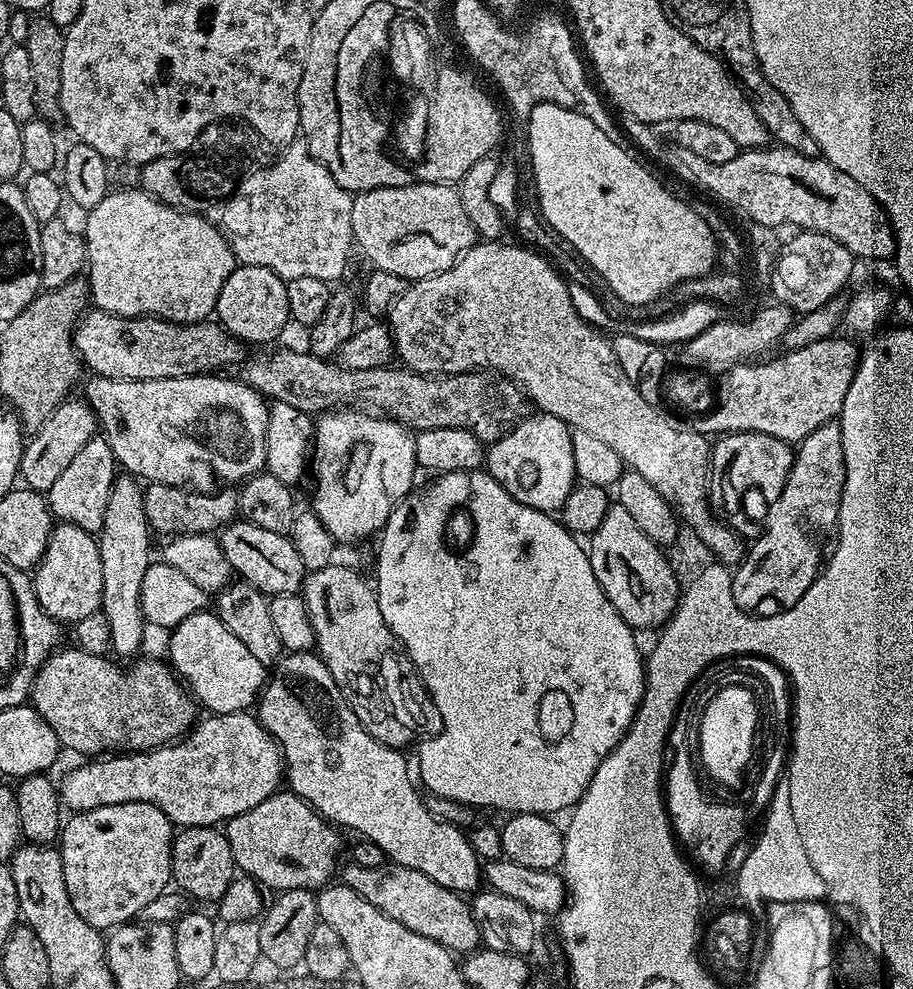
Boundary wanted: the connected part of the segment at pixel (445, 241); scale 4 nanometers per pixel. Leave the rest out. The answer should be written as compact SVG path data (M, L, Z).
M407 184L355 193L352 198L352 239L355 247L364 251L373 269L390 270L390 274L398 274L398 278L415 282L450 270L477 243L478 237L476 227L462 206L459 191L452 184Z

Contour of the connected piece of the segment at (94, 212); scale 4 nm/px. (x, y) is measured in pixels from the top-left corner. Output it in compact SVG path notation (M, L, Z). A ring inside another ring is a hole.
M136 186L125 192L109 191L98 206L87 209L88 221L82 227L88 248L86 283L91 303L99 311L115 316L156 316L175 324L198 324L215 313L218 294L226 278L238 267L238 261L224 233L207 215L184 210L164 204Z

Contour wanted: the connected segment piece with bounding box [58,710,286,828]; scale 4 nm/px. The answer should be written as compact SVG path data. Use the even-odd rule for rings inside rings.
M251 711L230 714L208 714L183 738L169 742L163 748L149 748L146 752L112 754L107 758L92 758L88 764L72 768L61 780L58 791L65 809L73 813L98 810L98 806L118 806L126 802L146 802L158 806L162 814L180 828L211 828L223 825L246 810L254 810L258 802L270 798L281 787L285 775L280 745Z

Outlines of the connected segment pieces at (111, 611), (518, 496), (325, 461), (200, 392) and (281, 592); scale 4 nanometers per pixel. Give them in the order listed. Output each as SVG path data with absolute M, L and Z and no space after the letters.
M117 475L106 502L106 518L98 534L102 558L102 611L110 622L112 652L117 657L135 657L140 652L143 626L146 623L140 609L142 580L150 563L148 557L150 529L144 509L144 488L131 475Z
M550 414L525 415L501 440L493 440L486 448L486 470L497 482L518 502L530 506L539 512L559 513L560 507L570 498L570 490L578 481L574 470L574 446L572 445L572 429L562 418L554 418Z
M343 408L323 413L314 424L312 438L312 472L316 474L312 510L337 543L352 544L379 533L397 505L413 491L417 483L416 438L396 420L363 409Z
M201 374L198 376L179 376L178 378L158 378L157 380L111 380L105 376L93 375L92 381L88 385L83 385L83 399L92 408L92 413L96 415L99 427L108 441L110 450L114 454L117 465L125 473L139 478L144 482L153 484L169 484L175 488L193 487L192 480L200 480L199 487L204 490L211 489L212 476L220 482L232 482L228 480L238 480L244 482L249 477L255 476L264 468L264 459L266 458L266 434L268 433L268 410L269 401L260 393L255 392L248 384L239 378L227 380L224 374Z
M240 518L227 525L219 533L218 539L222 554L243 583L252 584L269 598L291 596L301 591L306 569L302 566L302 558L298 558L298 550L294 550L287 535L260 529L247 518Z

